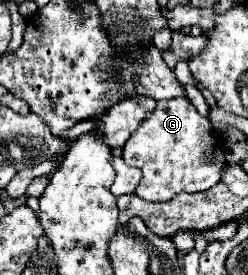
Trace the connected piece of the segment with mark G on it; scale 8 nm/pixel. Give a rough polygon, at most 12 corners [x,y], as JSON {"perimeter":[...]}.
{"perimeter":[[188,99],[158,101],[122,157],[152,203],[216,185],[226,165]]}

